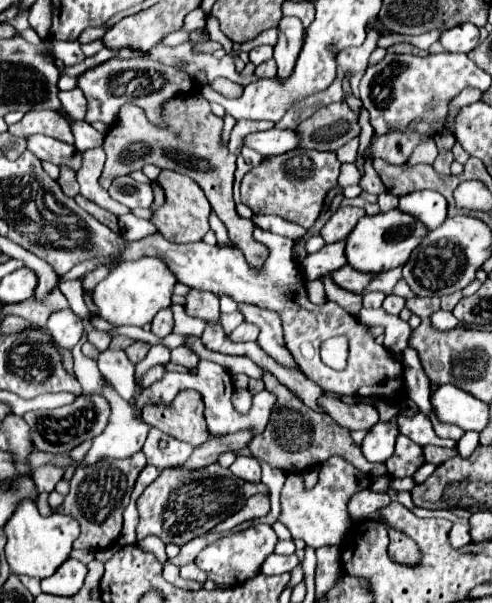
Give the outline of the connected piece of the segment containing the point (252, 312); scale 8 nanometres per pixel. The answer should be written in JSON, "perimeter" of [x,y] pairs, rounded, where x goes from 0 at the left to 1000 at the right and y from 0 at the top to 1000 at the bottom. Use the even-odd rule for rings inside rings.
{"perimeter":[[[486,506],[486,516],[494,519],[498,532],[518,536],[530,546],[530,552],[522,559],[522,569],[539,585],[547,585],[559,599],[567,599],[579,609],[604,609],[604,602],[596,602],[591,585],[575,572],[571,532],[567,532],[563,519],[526,512],[518,506]]]}

